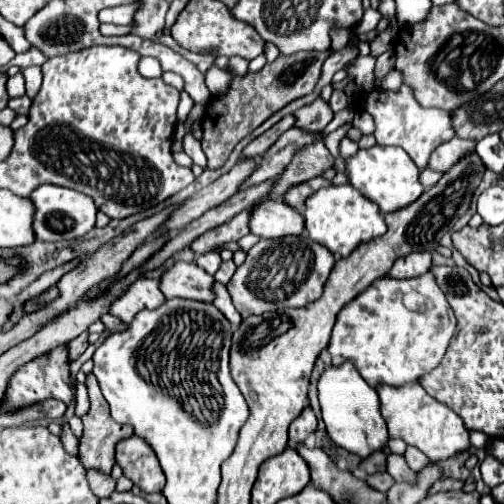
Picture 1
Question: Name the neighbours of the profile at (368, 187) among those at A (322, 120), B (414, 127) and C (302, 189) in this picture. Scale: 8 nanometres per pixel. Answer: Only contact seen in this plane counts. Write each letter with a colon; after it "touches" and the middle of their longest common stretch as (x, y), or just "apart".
A: apart
B: touches (404, 150)
C: apart

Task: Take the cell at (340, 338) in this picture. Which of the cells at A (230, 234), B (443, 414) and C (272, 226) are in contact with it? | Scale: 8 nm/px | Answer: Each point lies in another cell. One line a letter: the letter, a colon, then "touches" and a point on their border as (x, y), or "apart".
A: apart
B: touches (395, 385)
C: apart

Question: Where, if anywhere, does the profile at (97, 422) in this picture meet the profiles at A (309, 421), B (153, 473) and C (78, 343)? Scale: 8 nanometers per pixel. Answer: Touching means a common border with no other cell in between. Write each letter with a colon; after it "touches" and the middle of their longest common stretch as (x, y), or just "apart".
A: apart
B: touches (117, 444)
C: apart

